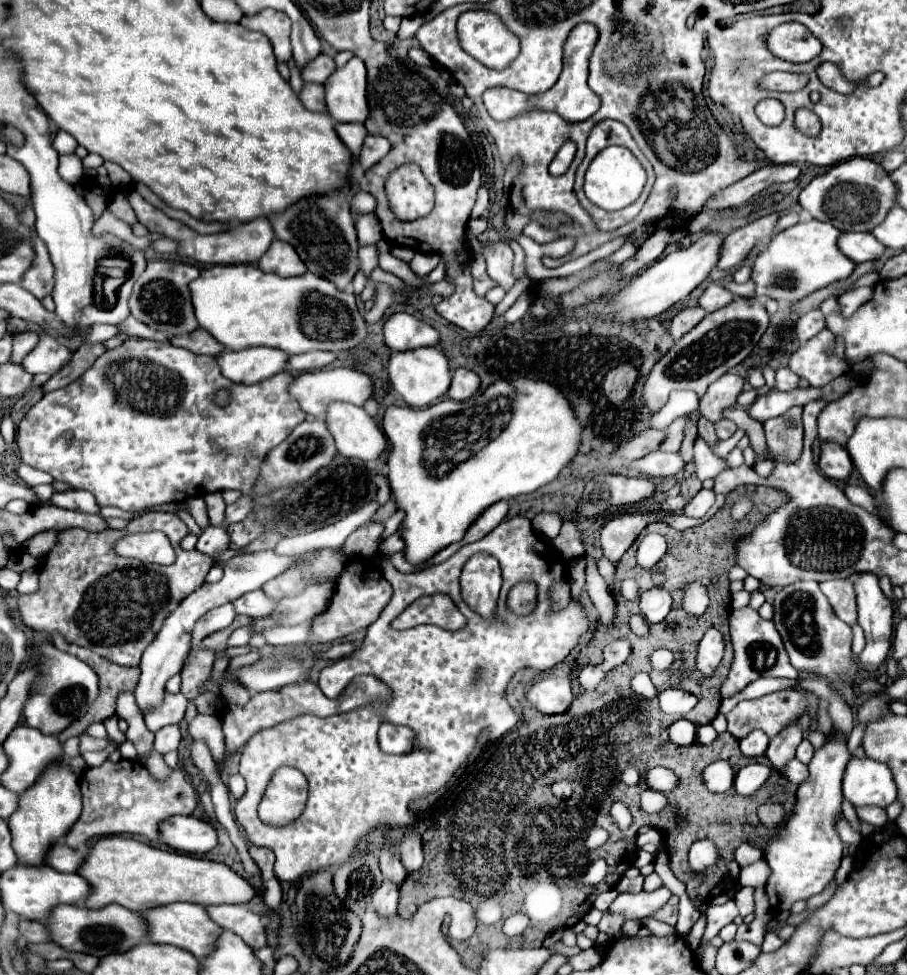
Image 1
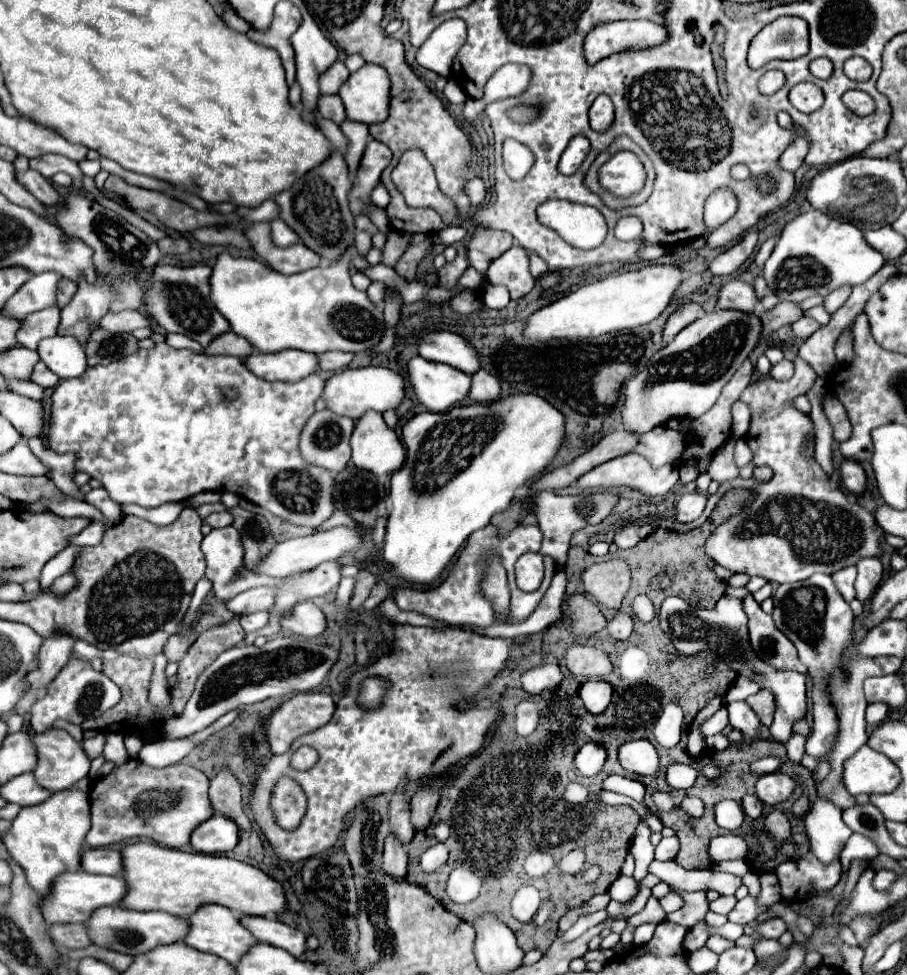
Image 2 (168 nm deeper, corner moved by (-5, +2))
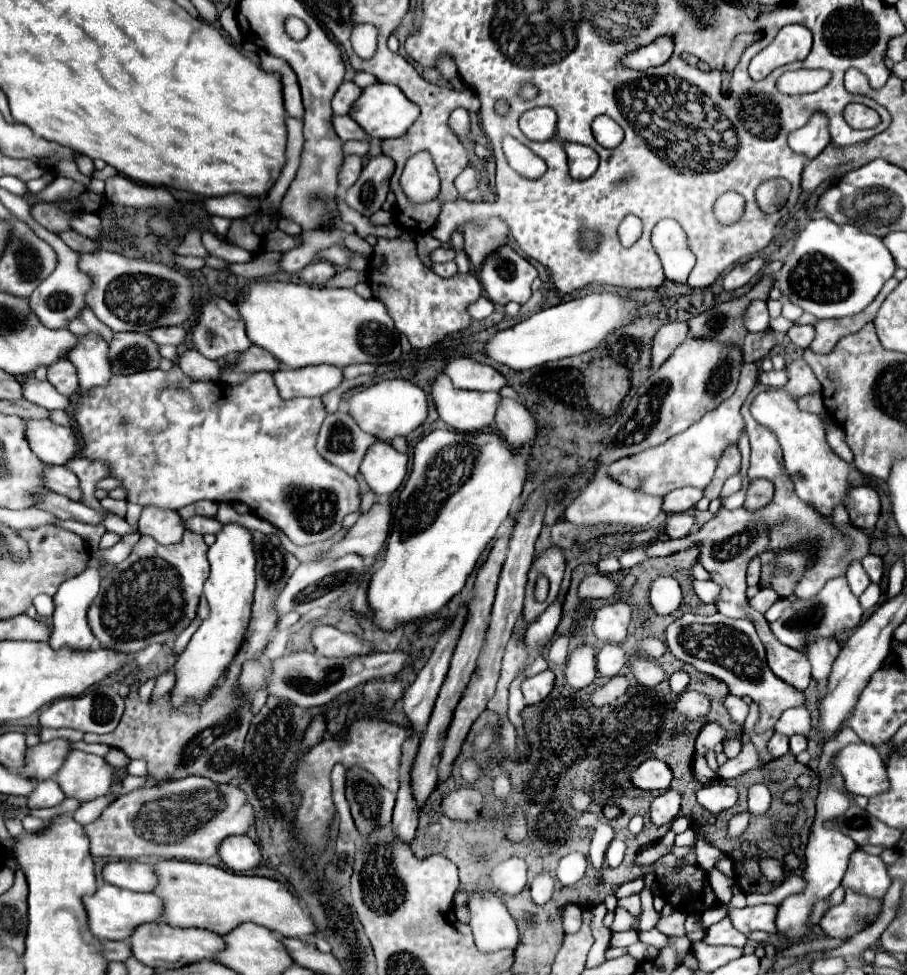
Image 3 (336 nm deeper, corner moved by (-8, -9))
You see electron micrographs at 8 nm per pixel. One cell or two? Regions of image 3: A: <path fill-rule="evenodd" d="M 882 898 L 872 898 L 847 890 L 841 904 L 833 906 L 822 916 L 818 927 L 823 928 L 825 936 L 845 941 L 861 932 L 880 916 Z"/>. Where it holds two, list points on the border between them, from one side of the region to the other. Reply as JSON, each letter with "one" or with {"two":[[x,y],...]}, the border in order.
{"A":"one"}

